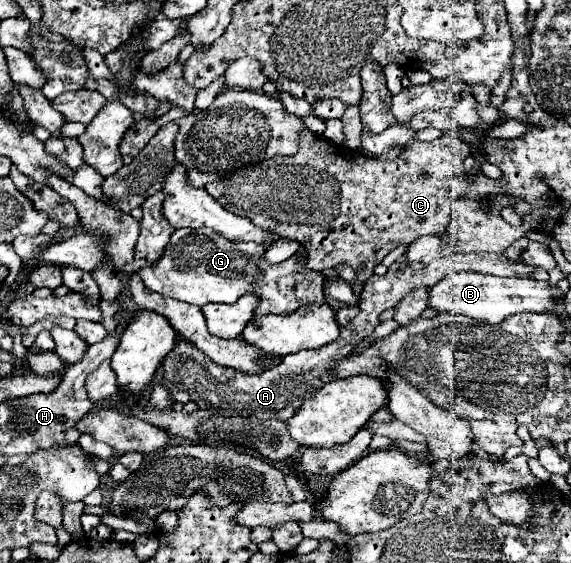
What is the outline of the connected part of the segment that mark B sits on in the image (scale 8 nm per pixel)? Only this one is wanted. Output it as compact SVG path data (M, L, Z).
M448 273L434 287L428 289L428 307L438 313L458 313L472 319L480 319L492 325L504 321L504 317L534 311L540 313L544 309L552 311L554 301L550 295L550 287L544 281L534 281L528 277L496 277L484 273Z

